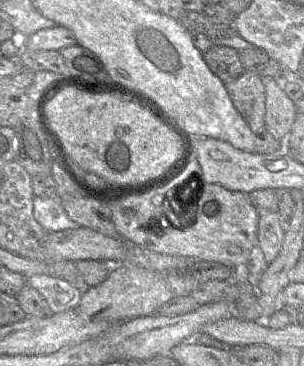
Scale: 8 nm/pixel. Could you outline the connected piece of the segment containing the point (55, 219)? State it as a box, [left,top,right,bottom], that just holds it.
[33,195,80,232]

